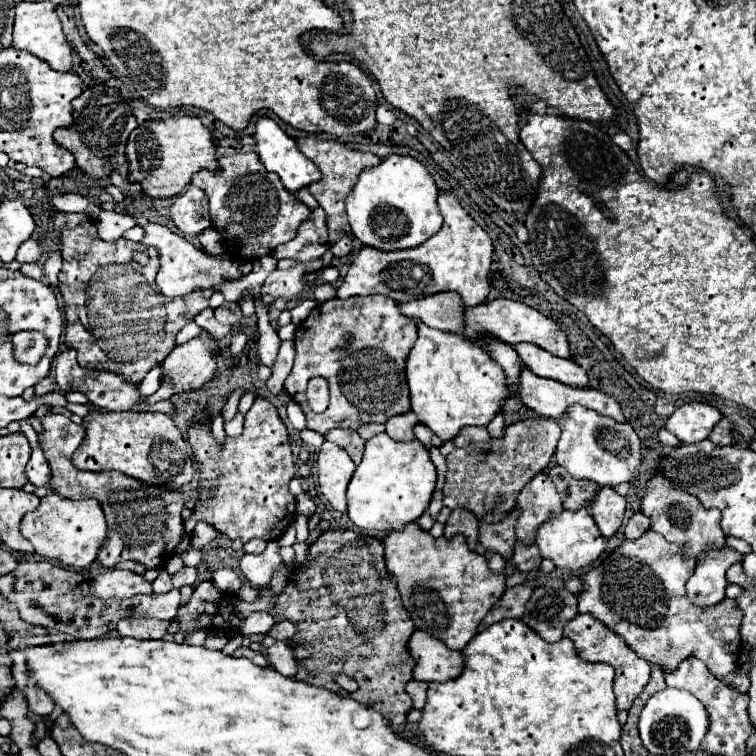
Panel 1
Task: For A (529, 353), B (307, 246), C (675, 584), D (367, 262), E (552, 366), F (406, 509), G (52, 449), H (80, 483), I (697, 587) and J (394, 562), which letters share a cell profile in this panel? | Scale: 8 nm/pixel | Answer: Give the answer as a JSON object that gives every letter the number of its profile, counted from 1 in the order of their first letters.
{"A":1,"B":2,"C":3,"D":4,"E":1,"F":5,"G":6,"H":6,"I":7,"J":8}

